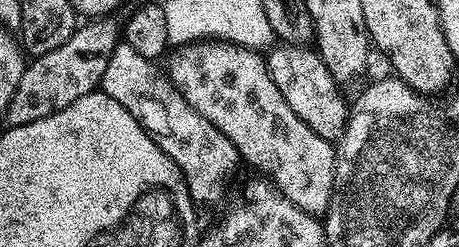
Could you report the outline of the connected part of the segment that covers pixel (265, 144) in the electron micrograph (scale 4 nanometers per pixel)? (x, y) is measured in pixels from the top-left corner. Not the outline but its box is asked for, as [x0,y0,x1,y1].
[171,44,337,215]

